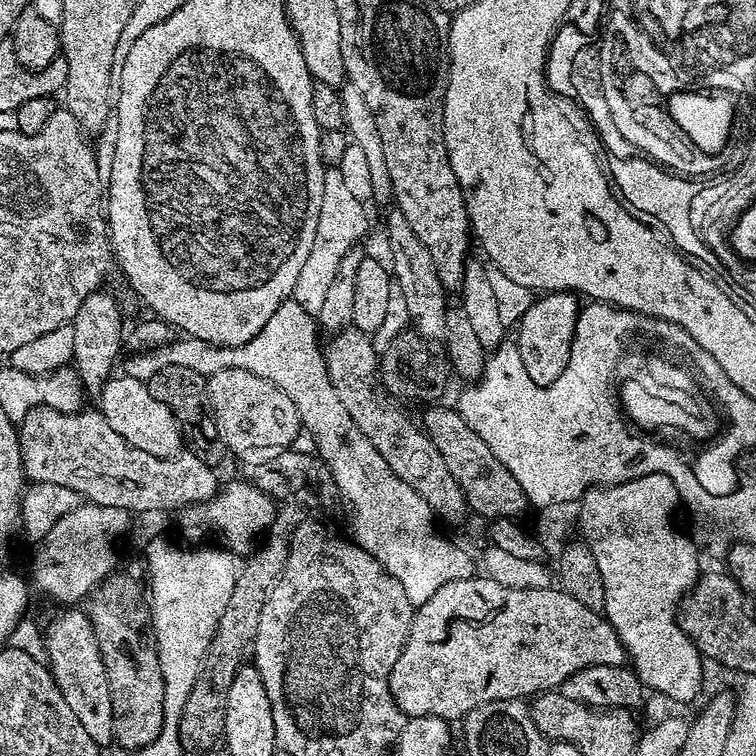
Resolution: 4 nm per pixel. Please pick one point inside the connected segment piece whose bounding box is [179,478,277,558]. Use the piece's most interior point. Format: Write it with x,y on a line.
238,512

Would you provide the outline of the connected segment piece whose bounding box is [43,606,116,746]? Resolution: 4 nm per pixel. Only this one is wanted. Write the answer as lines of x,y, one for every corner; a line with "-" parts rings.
64,606
61,612
49,622
43,633
46,663
56,680
58,690
70,710
82,722
86,734
94,738
101,746
110,745
115,741
114,732
114,702
110,698
110,682
108,671
102,662
102,650
98,646
98,638
94,634
94,626
87,611
76,606

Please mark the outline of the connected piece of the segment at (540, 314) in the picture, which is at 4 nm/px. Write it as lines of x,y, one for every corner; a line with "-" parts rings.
546,292
533,299
526,314
522,314
522,318
515,325
514,343
518,346
518,354
522,354
522,366
526,366
526,374
530,374
535,384
552,384
558,374
566,369
581,307
577,293

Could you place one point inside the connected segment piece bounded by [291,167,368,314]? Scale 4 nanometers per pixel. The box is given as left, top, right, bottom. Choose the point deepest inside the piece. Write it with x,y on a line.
341,223

